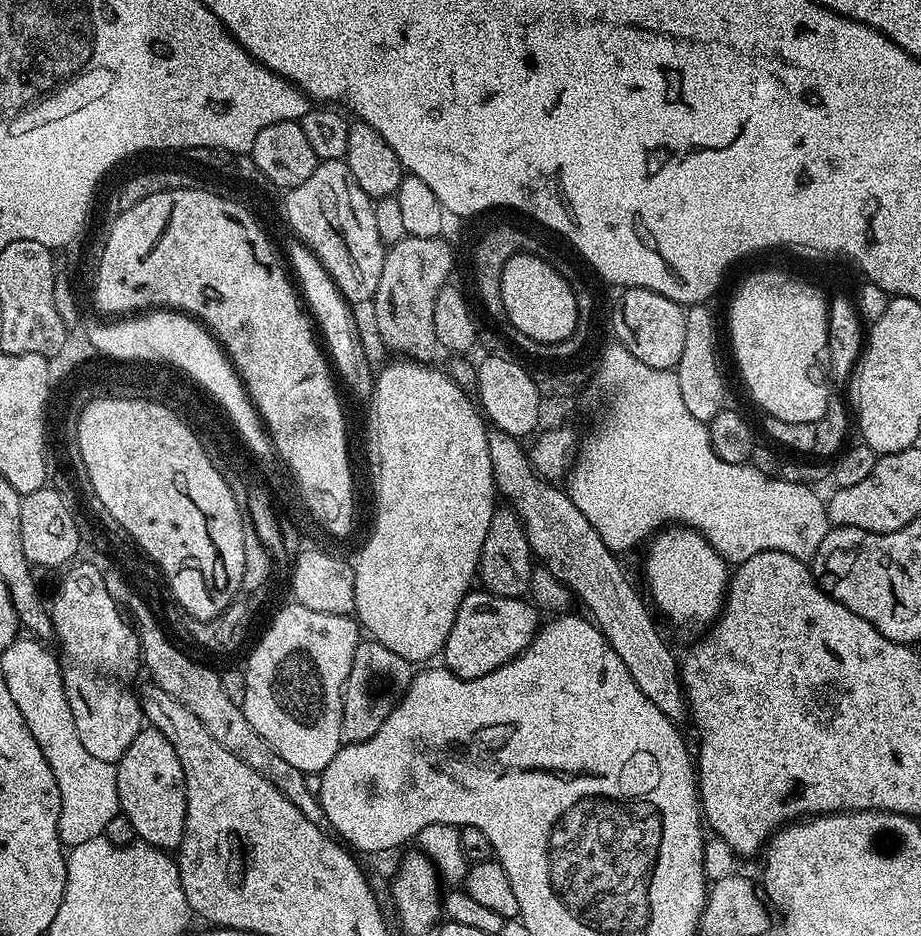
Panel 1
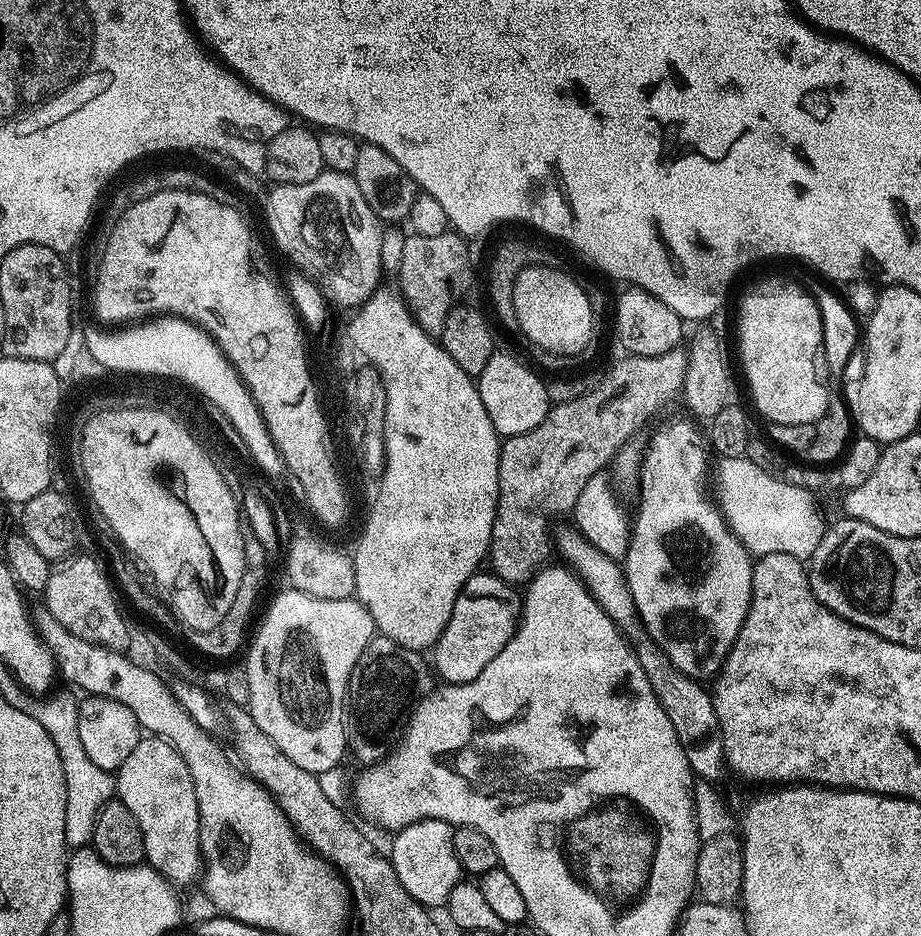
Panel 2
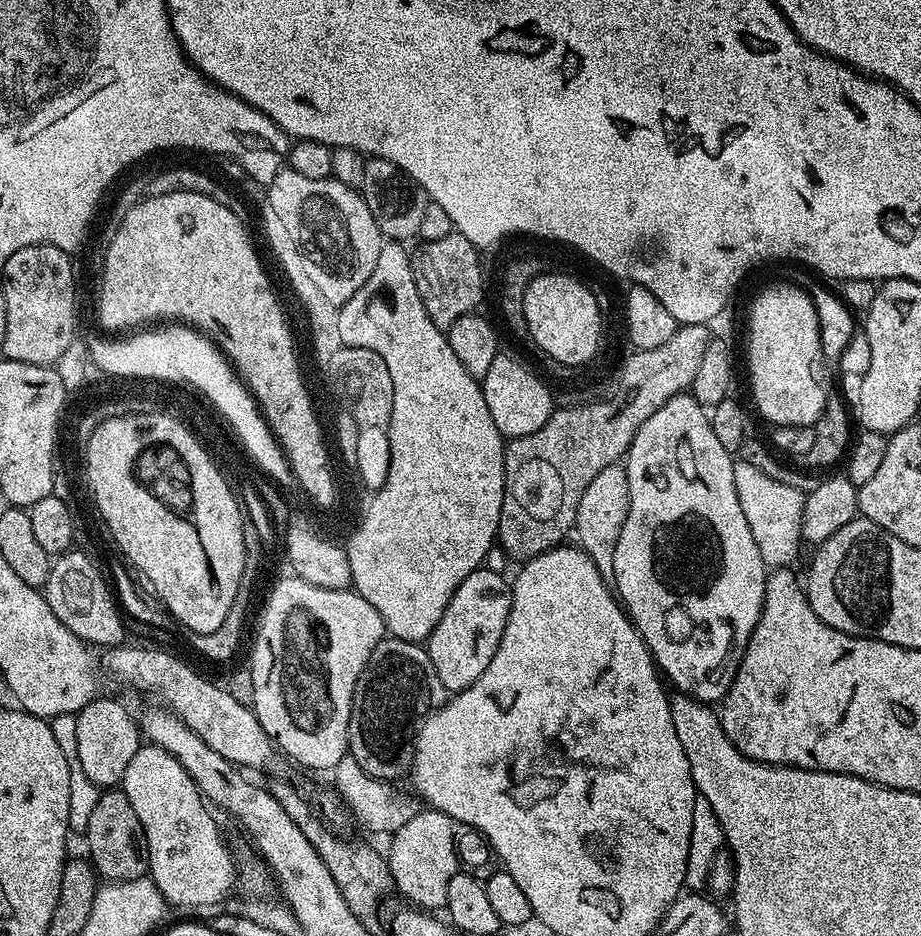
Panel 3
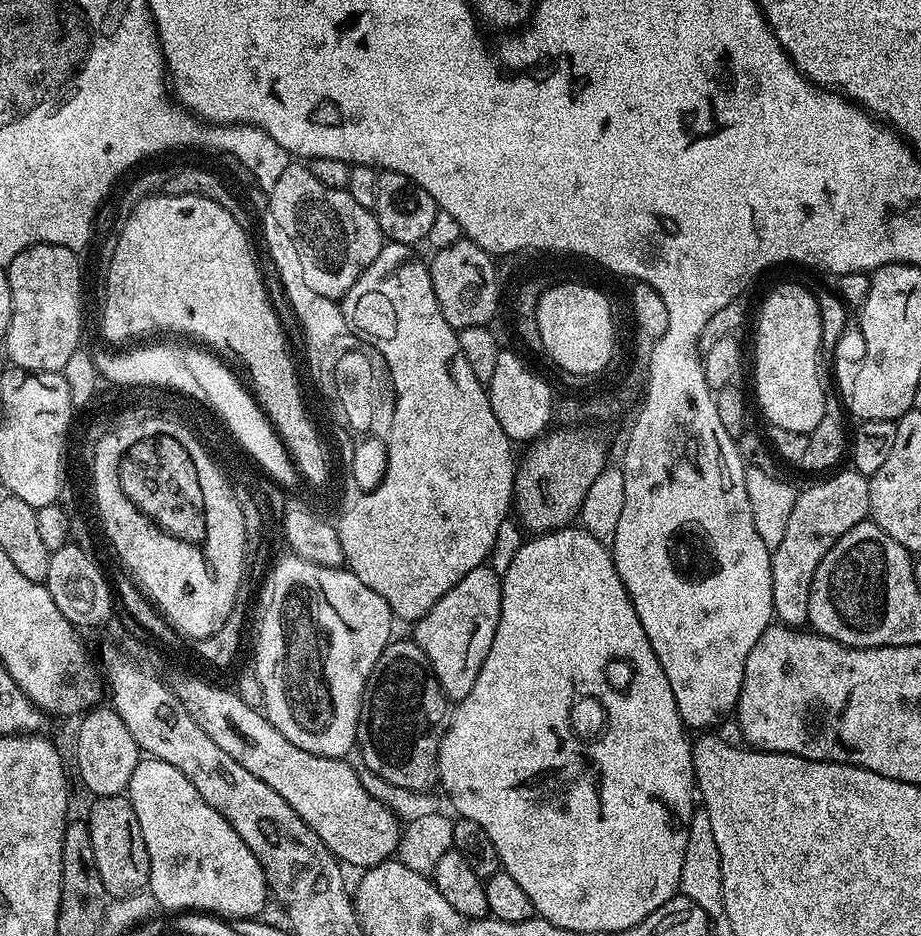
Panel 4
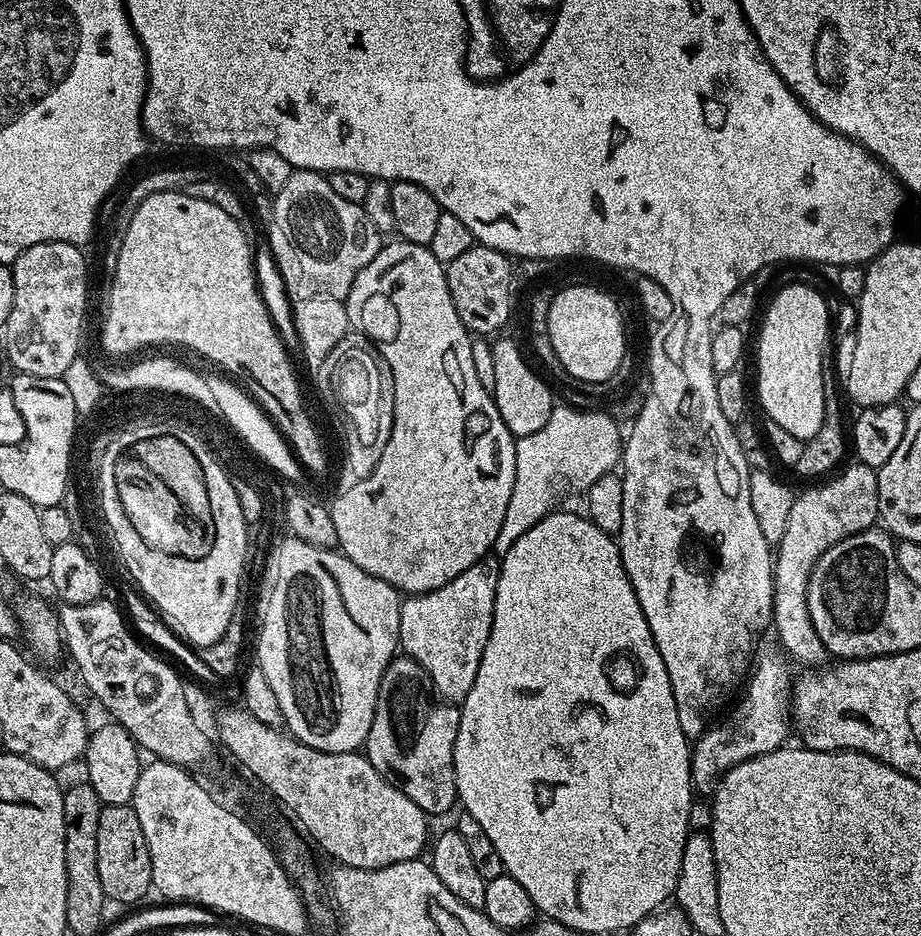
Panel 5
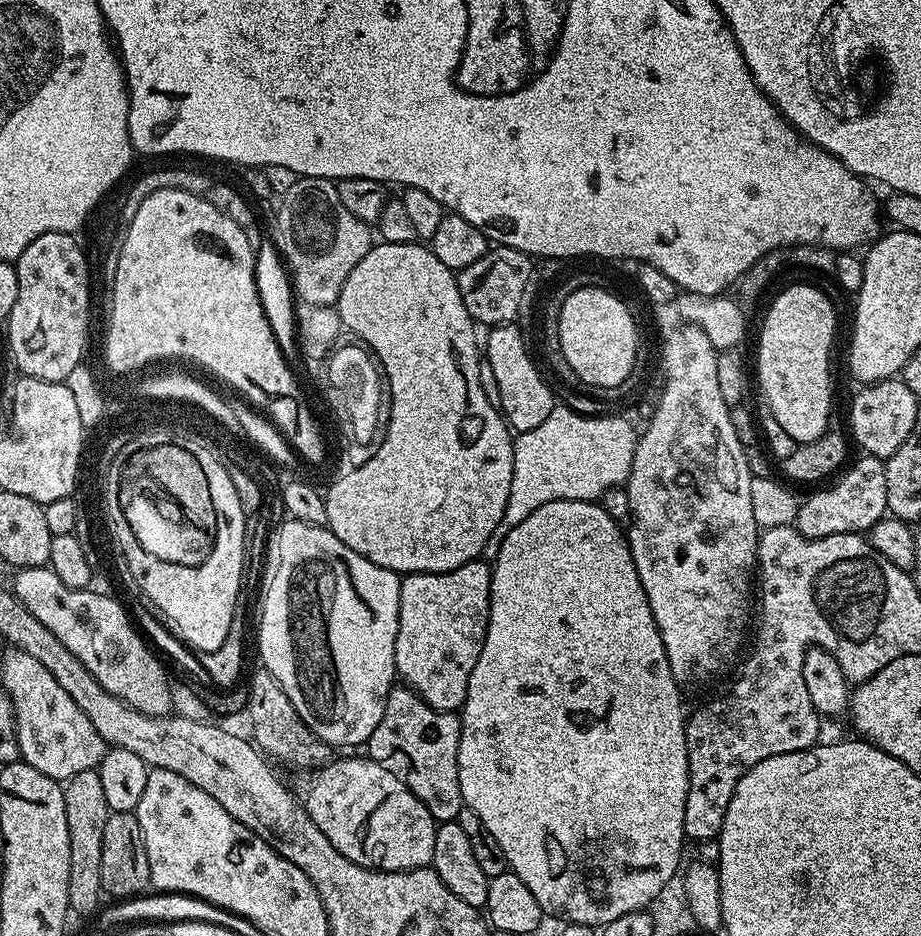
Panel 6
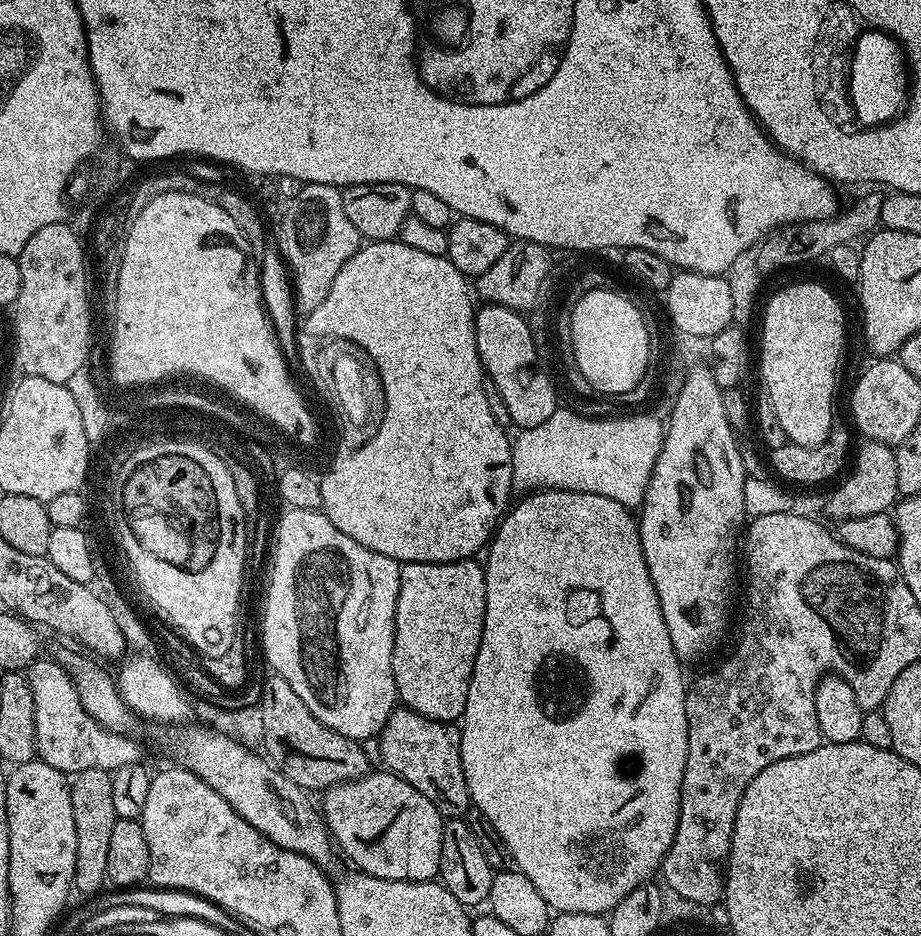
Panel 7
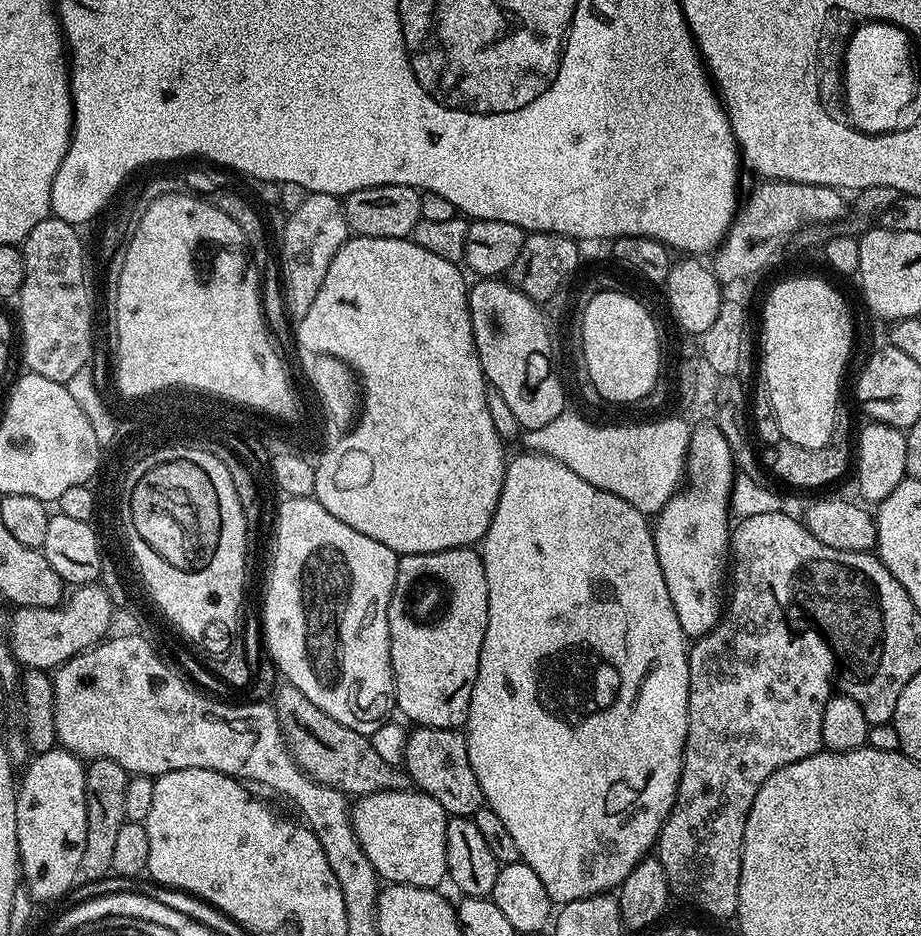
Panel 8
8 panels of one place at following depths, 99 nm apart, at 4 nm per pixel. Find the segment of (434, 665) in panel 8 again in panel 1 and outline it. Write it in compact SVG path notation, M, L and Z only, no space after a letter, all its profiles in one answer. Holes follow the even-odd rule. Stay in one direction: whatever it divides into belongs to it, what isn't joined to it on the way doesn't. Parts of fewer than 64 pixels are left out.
M483 590L469 591L458 606L454 626L450 626L450 638L446 638L442 653L443 663L448 671L463 680L482 678L498 670L530 646L542 624L539 614L527 599L519 596L499 596Z

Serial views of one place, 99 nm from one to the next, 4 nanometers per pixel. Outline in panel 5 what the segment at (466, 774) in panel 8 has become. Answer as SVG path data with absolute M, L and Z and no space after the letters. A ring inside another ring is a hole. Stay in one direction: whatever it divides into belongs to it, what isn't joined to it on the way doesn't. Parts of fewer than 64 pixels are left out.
M397 654L378 682L374 722L364 741L368 761L410 802L435 818L457 807L454 742L458 738L460 708L438 698L426 670L414 658Z

